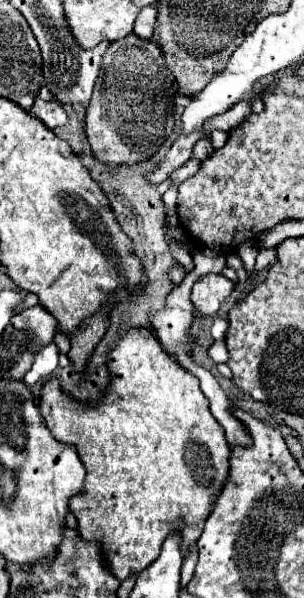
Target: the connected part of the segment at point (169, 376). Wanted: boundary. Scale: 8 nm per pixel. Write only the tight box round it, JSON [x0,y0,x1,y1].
[39,328,229,582]

